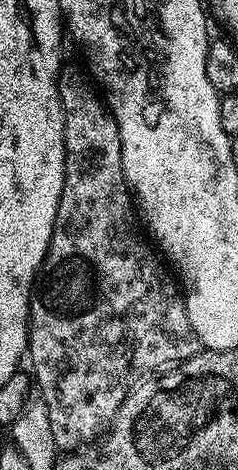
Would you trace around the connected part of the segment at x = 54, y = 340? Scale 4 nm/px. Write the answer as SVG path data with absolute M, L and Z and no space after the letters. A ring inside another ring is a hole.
M66 67L63 68L60 74L62 110L66 112L66 122L64 123L66 178L64 179L64 191L60 199L56 223L54 224L54 234L50 240L50 250L46 253L44 268L37 278L36 288L33 290L30 299L28 365L30 361L31 367L29 366L29 368L32 370L33 380L36 382L37 388L38 385L42 388L40 399L48 407L52 439L59 451L81 449L83 445L89 445L97 441L99 437L103 436L104 430L113 421L118 413L118 408L124 403L124 399L130 394L130 390L134 388L136 383L141 382L147 375L154 375L167 367L177 365L179 361L187 361L189 357L194 357L200 351L200 342L192 323L188 319L186 298L179 282L172 276L171 270L164 264L163 258L152 248L151 242L149 240L146 240L147 242L142 241L141 235L138 234L139 222L136 220L136 209L132 204L132 190L127 185L126 176L124 175L120 131L114 114L110 112L107 102L103 98L102 101L98 98L99 90L96 88L95 82L85 72L83 73L78 69Z

